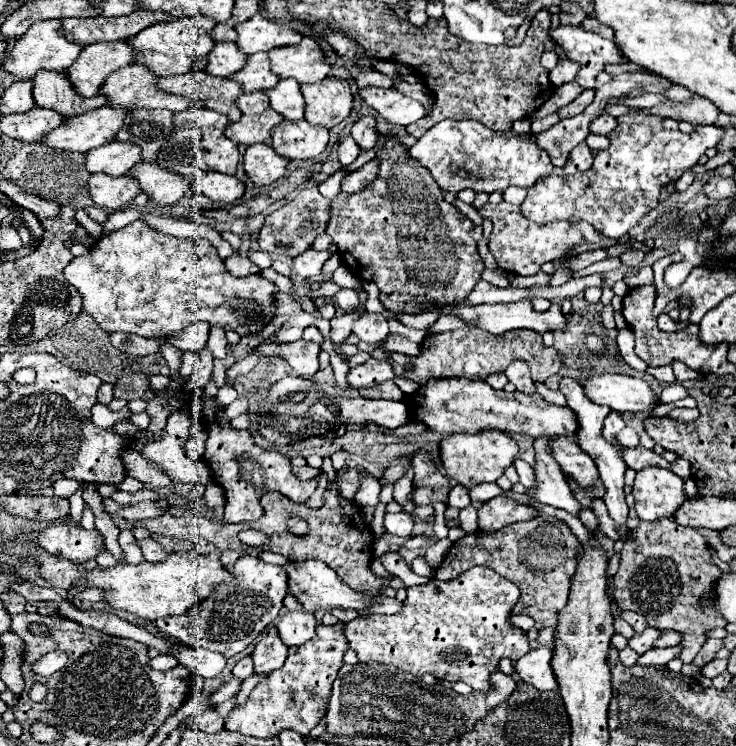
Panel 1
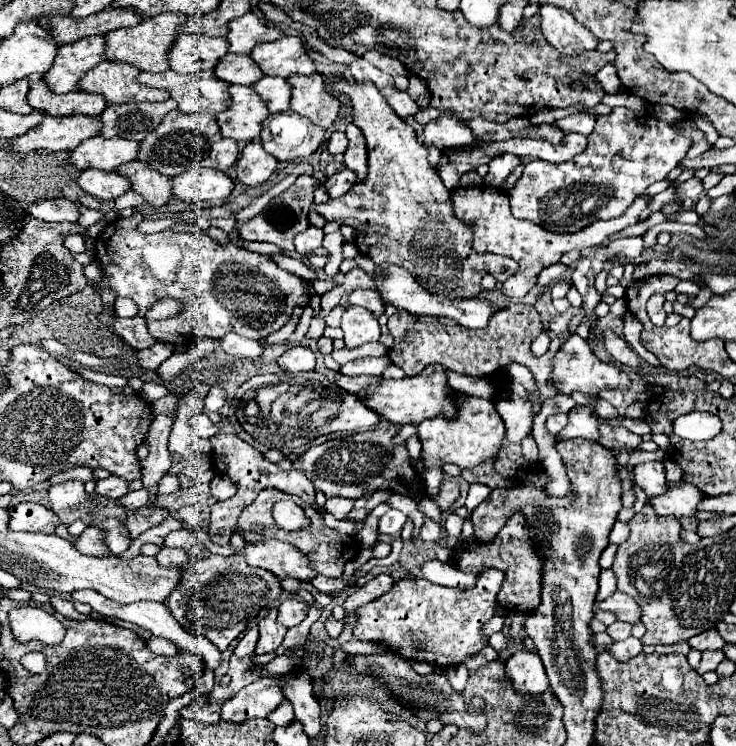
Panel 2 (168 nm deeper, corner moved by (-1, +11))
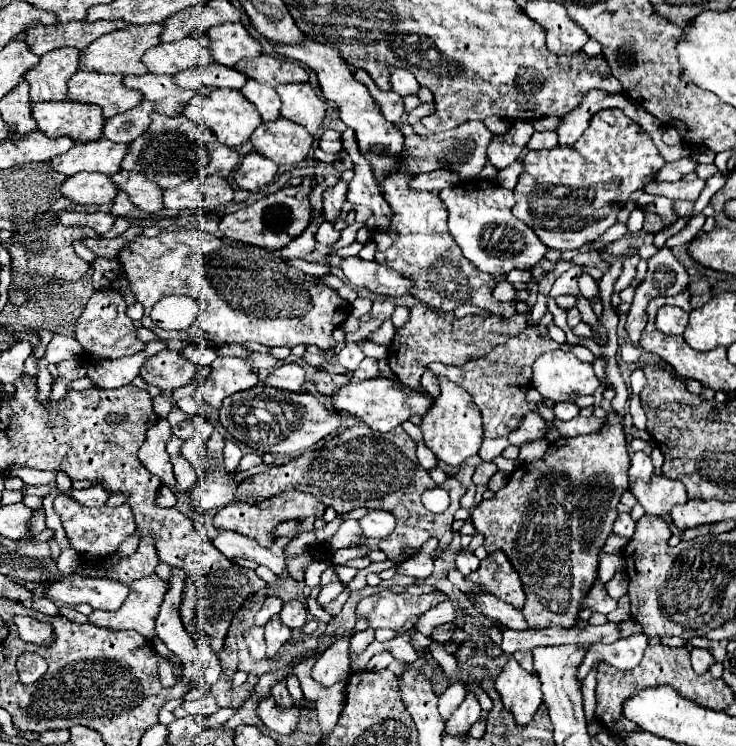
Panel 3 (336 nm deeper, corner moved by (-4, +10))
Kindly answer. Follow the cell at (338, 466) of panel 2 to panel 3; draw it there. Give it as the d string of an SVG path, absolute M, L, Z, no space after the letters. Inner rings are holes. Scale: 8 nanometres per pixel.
M358 424L352 430L334 436L330 442L326 442L320 450L304 452L290 460L284 466L276 466L268 472L256 474L250 480L230 486L228 482L204 482L202 486L192 486L188 490L186 498L188 502L198 510L220 510L220 506L226 506L234 498L244 498L246 502L262 502L264 498L282 494L288 488L310 492L312 496L320 498L326 506L332 506L338 514L346 514L354 508L376 508L386 510L396 516L396 534L390 534L380 542L380 550L386 552L386 556L392 562L400 560L400 554L406 546L420 550L420 546L430 538L436 536L440 540L438 552L446 548L446 544L452 540L452 522L454 512L460 508L460 498L464 496L466 488L456 478L446 478L444 484L436 484L426 470L418 466L416 460L416 442L404 432L402 426L390 430L390 432L378 432L368 428L366 424ZM428 488L444 488L452 496L450 508L446 512L432 514L422 506L422 492Z

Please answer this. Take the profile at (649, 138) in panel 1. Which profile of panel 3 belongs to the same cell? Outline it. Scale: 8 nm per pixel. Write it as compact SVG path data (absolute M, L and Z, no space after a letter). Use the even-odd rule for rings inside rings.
M608 108L592 116L588 130L580 136L576 146L526 152L524 172L514 188L516 204L512 214L530 226L552 250L574 250L600 238L616 222L622 202L626 202L632 192L654 182L662 164L664 158L650 134L624 116L620 108ZM584 186L616 186L620 194L618 200L606 200L608 204L590 210L590 204L584 202ZM568 192L576 200L568 200Z

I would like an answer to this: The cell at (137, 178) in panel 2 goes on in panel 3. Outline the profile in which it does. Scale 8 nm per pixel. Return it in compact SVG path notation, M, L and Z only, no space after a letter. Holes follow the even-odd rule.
M120 170L112 176L112 180L122 186L122 190L128 194L132 204L144 212L158 212L164 208L162 204L162 188L156 182L146 180L144 174Z

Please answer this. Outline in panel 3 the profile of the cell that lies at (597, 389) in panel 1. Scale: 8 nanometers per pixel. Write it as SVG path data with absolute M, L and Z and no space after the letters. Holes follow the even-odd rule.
M570 350L544 352L534 362L536 390L554 402L566 402L576 396L594 394L600 380L590 362L582 362Z

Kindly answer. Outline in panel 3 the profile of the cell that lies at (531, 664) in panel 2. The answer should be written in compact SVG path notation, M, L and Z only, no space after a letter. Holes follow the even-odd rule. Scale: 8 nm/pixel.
M514 658L508 660L504 670L496 678L496 690L518 724L528 724L542 704L540 678L534 672L524 670Z

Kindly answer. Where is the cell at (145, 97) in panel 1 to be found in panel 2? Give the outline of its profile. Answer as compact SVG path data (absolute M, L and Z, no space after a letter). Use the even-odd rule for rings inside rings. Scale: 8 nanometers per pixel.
M101 61L99 65L95 65L95 69L89 69L89 73L85 73L85 77L79 81L79 89L103 95L109 105L169 99L167 91L137 83L137 75L139 69L133 65Z

